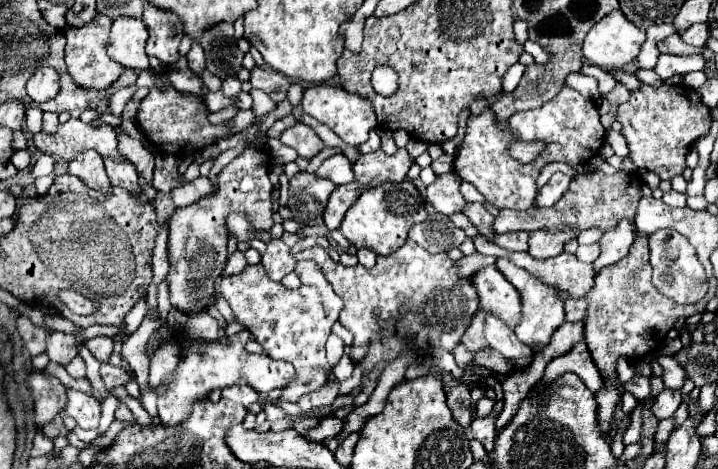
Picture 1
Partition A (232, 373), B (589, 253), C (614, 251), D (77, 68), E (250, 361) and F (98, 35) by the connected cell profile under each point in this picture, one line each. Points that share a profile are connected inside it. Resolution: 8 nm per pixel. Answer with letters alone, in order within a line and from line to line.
A E
B
C
D F

